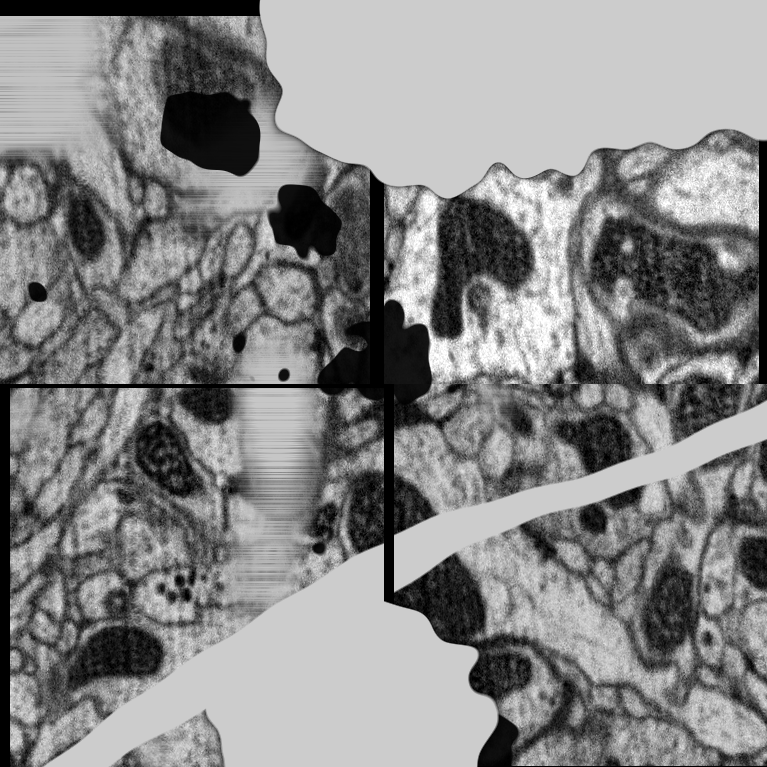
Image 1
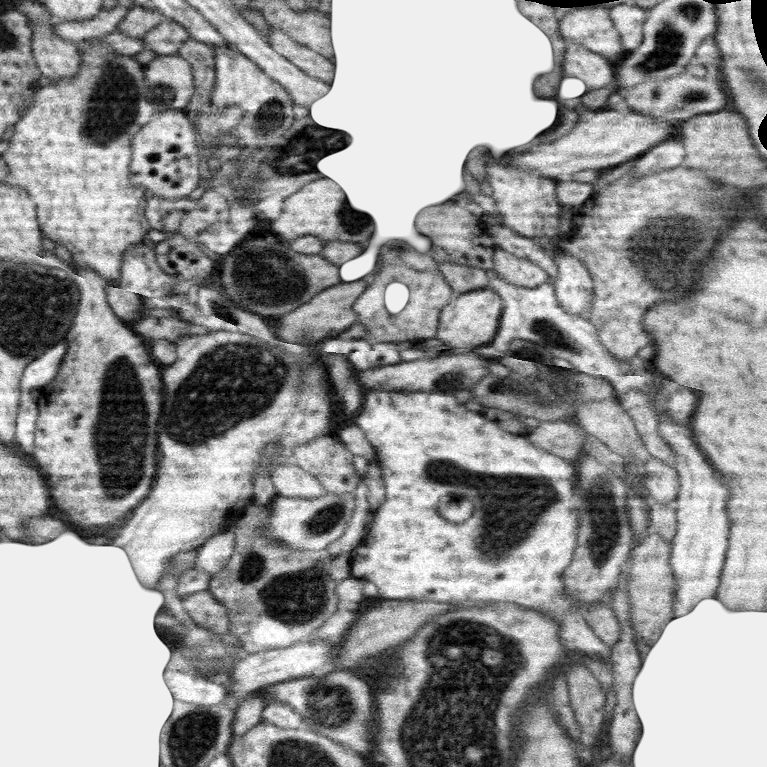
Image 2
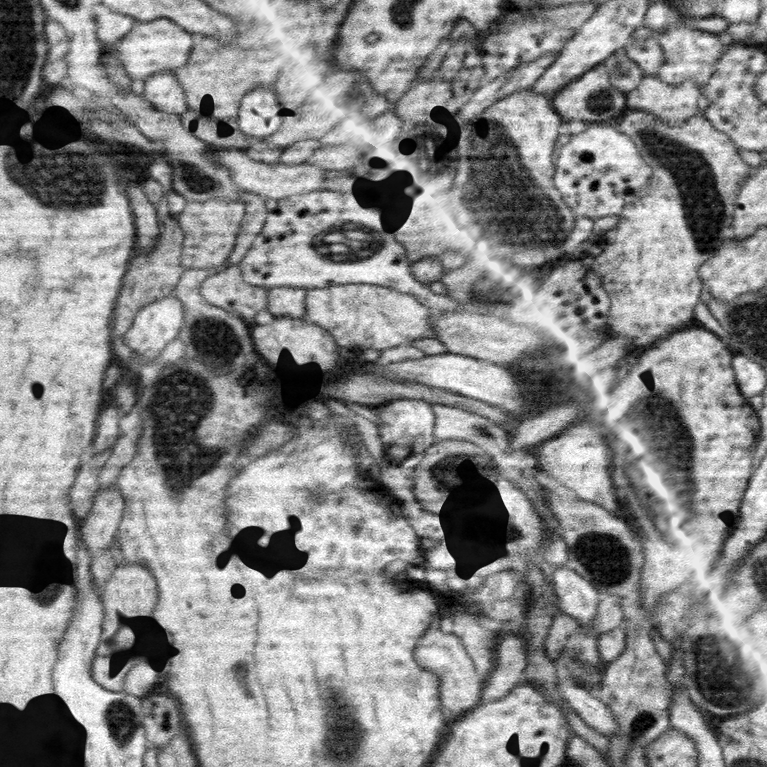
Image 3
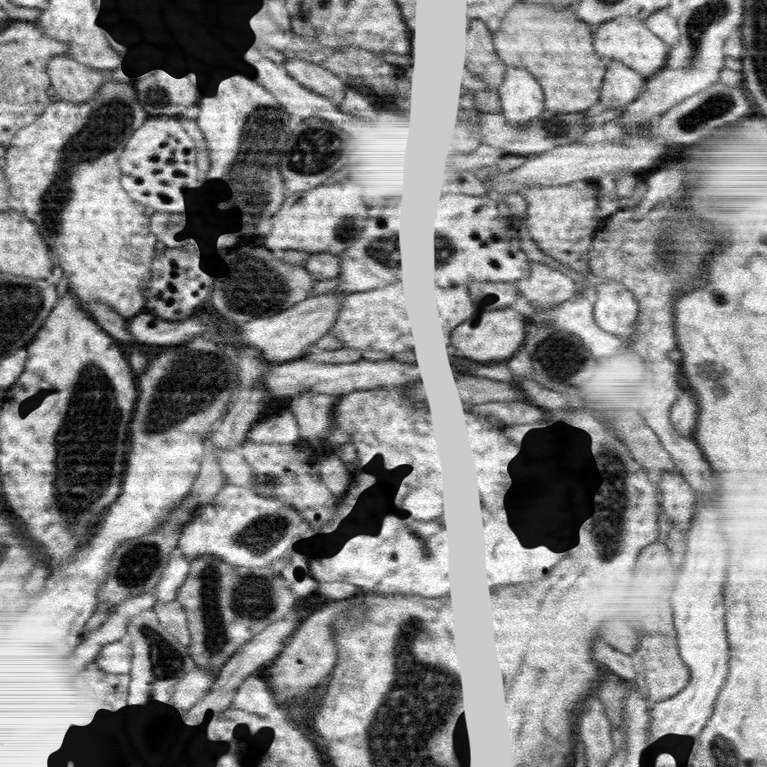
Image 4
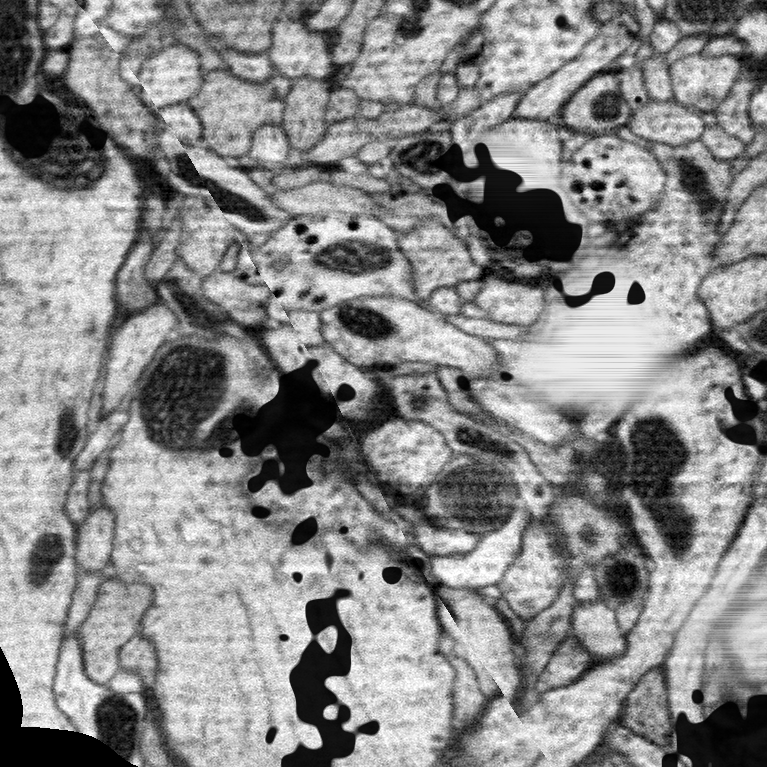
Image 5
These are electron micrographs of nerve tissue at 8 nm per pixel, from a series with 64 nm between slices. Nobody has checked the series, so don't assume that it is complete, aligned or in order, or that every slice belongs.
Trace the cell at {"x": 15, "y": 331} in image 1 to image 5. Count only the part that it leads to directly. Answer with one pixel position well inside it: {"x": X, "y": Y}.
{"x": 268, "y": 145}

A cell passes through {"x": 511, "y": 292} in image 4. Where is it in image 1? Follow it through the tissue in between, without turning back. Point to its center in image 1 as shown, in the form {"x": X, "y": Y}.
{"x": 246, "y": 305}

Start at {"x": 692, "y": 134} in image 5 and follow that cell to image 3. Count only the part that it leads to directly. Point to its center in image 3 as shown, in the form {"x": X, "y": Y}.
{"x": 674, "y": 103}

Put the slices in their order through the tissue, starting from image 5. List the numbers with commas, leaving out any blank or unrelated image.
5, 3, 4, 2, 1

